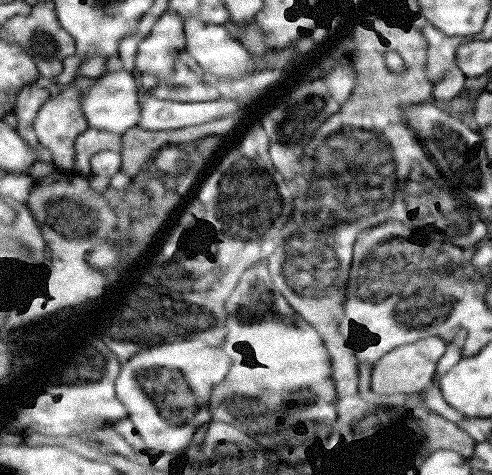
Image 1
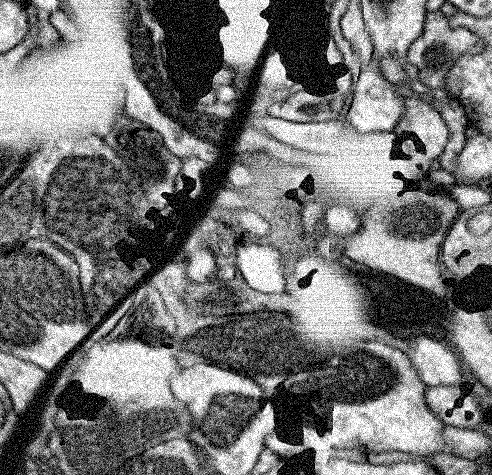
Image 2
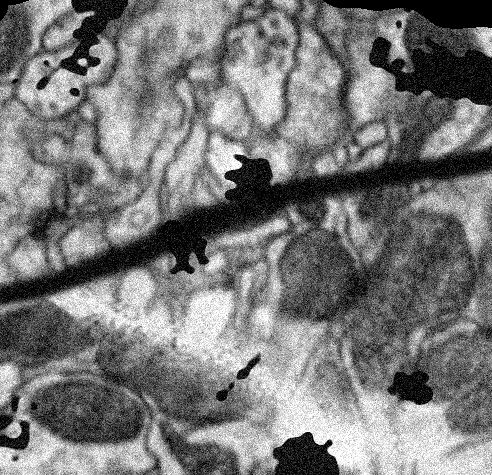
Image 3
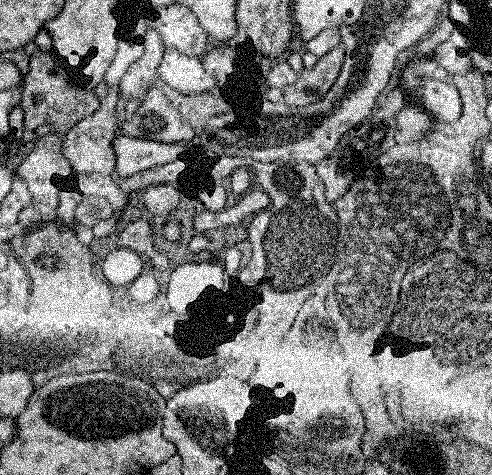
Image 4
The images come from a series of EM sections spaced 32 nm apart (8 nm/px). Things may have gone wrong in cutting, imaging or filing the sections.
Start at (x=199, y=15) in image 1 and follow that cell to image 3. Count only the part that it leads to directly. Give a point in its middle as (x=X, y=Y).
(x=223, y=110)

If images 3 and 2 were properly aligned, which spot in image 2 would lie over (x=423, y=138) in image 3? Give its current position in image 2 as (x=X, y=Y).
(x=127, y=31)

